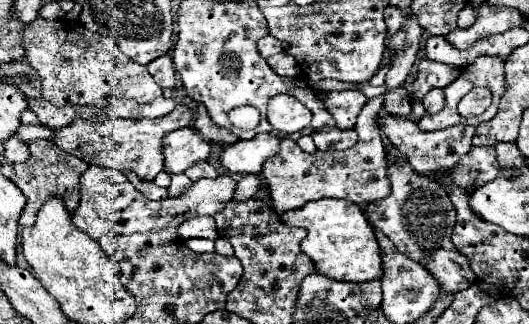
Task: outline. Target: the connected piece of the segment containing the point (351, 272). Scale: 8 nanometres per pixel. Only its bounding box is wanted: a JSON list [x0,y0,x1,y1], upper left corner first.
[280,199,382,281]

